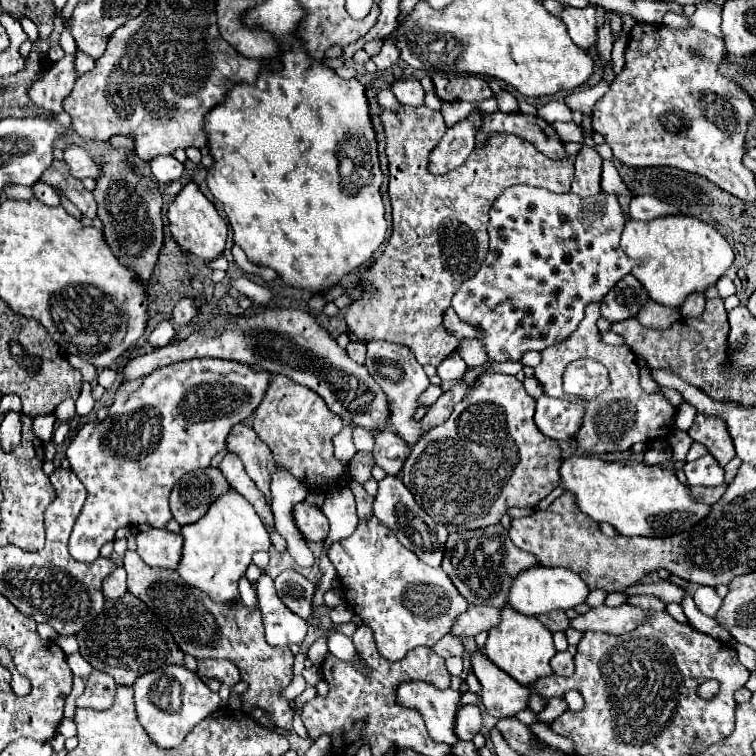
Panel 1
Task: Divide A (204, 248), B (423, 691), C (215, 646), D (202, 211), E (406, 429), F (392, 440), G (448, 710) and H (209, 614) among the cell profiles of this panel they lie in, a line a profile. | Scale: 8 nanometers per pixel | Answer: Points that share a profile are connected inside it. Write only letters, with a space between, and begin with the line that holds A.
A D
B G
C H
E
F

